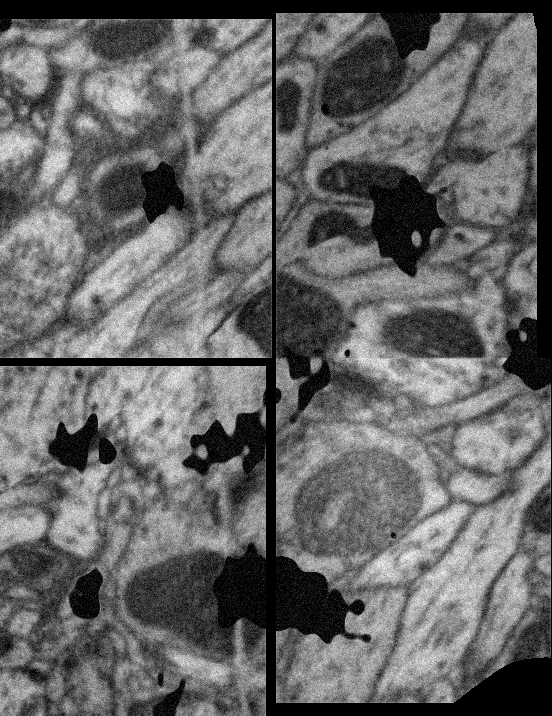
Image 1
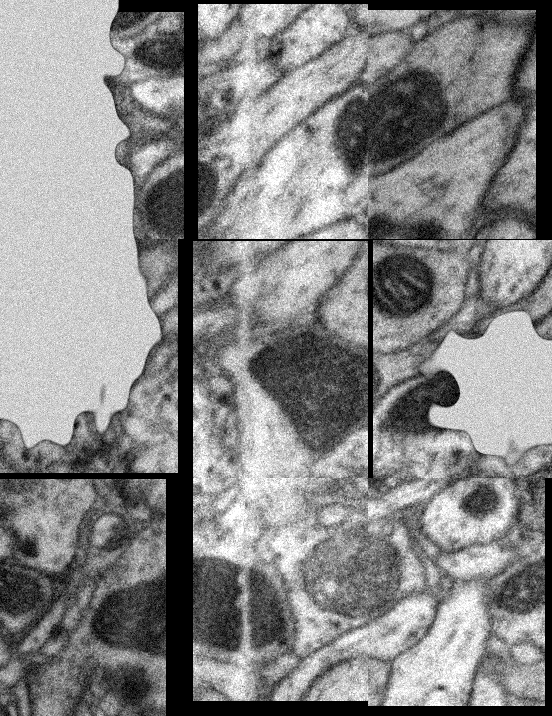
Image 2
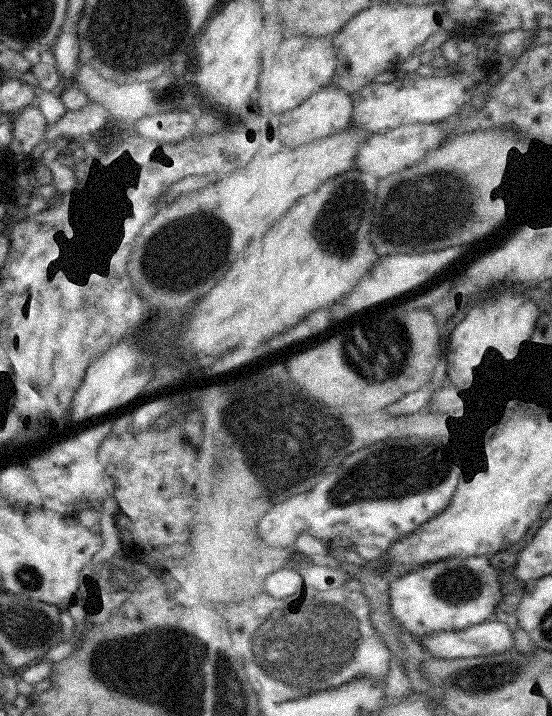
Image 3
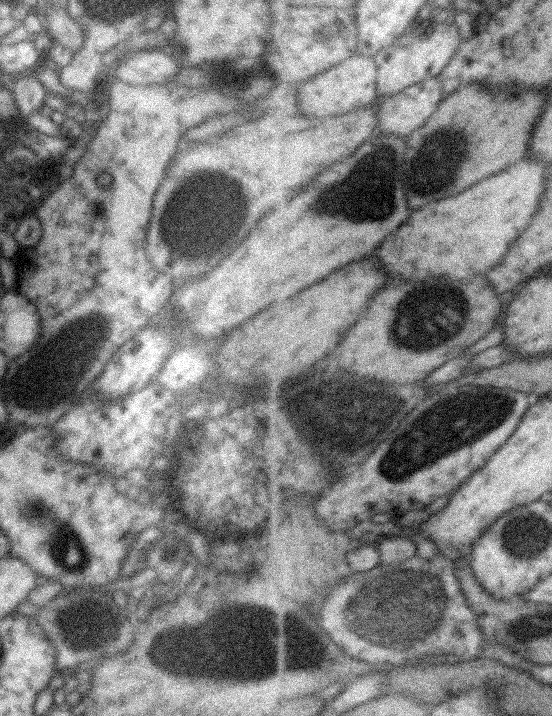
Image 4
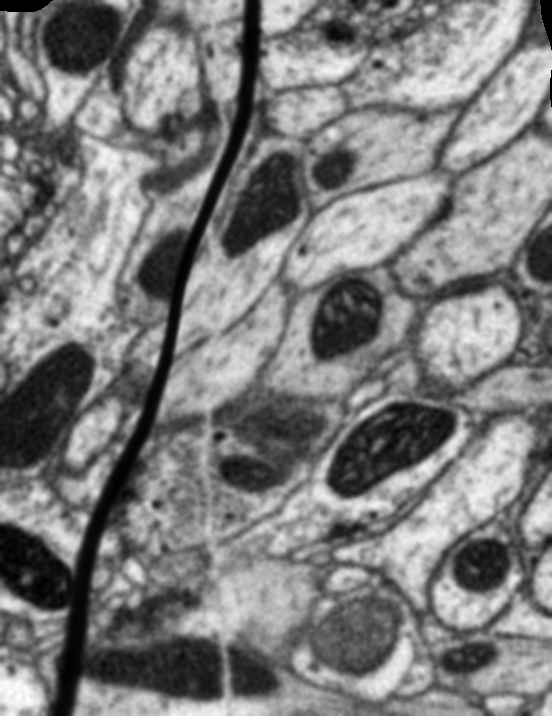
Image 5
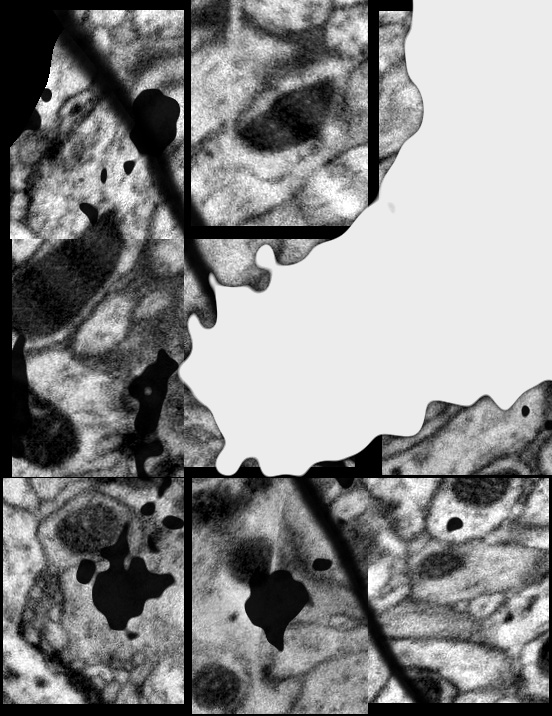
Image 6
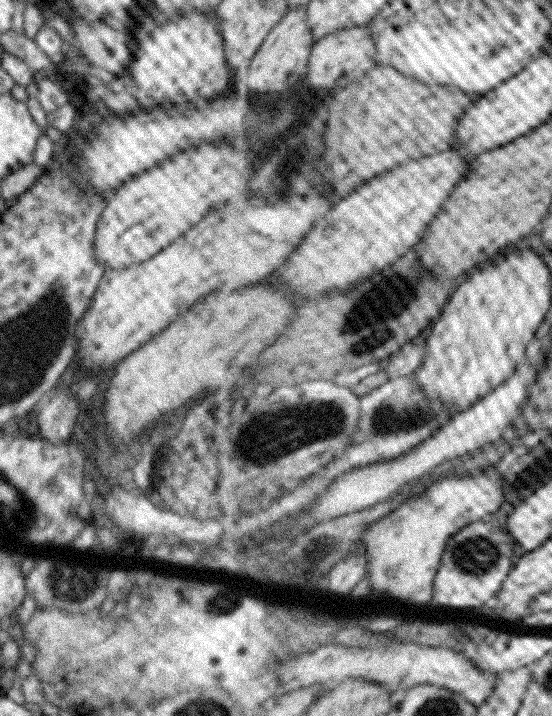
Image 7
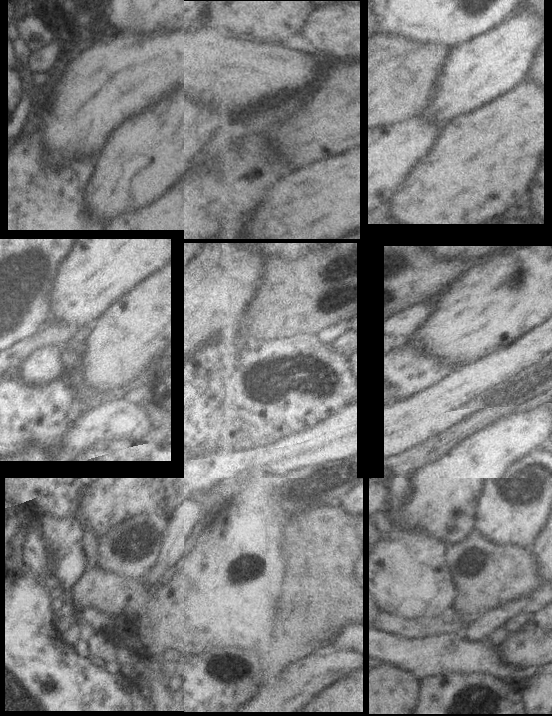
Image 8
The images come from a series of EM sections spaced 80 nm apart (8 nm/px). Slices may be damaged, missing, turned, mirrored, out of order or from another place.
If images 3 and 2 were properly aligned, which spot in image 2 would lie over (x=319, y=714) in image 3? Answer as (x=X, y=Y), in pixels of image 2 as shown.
(x=369, y=649)

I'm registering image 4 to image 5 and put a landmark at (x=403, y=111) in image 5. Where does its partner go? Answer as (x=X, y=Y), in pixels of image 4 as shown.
(x=480, y=104)

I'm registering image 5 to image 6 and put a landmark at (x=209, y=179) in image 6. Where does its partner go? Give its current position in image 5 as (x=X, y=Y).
(x=199, y=301)

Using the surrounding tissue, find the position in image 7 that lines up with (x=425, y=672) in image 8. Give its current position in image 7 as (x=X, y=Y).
(x=394, y=688)

